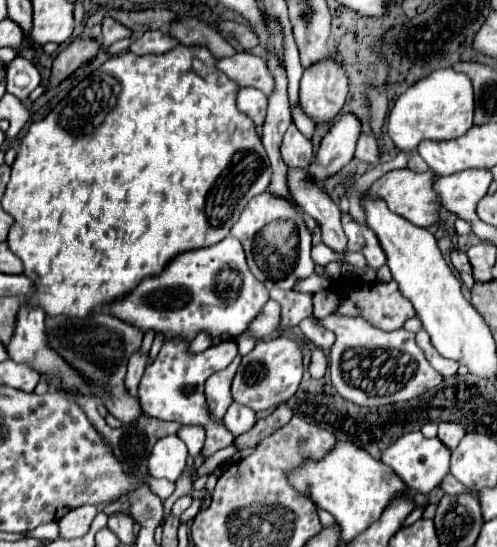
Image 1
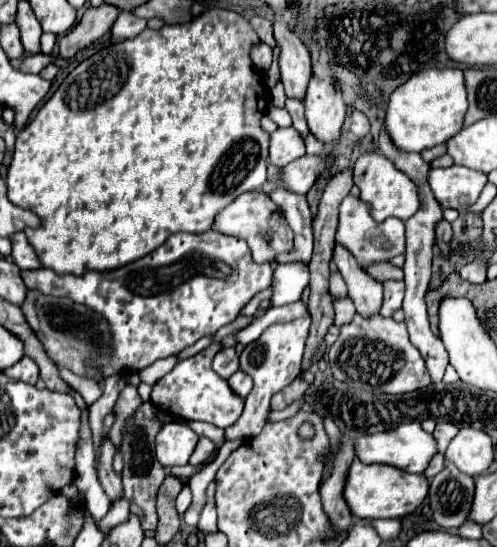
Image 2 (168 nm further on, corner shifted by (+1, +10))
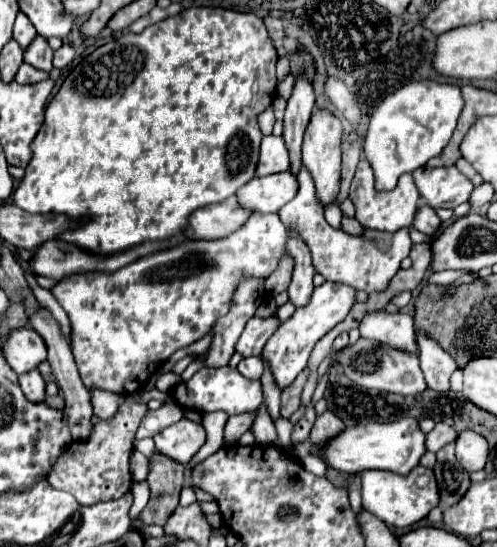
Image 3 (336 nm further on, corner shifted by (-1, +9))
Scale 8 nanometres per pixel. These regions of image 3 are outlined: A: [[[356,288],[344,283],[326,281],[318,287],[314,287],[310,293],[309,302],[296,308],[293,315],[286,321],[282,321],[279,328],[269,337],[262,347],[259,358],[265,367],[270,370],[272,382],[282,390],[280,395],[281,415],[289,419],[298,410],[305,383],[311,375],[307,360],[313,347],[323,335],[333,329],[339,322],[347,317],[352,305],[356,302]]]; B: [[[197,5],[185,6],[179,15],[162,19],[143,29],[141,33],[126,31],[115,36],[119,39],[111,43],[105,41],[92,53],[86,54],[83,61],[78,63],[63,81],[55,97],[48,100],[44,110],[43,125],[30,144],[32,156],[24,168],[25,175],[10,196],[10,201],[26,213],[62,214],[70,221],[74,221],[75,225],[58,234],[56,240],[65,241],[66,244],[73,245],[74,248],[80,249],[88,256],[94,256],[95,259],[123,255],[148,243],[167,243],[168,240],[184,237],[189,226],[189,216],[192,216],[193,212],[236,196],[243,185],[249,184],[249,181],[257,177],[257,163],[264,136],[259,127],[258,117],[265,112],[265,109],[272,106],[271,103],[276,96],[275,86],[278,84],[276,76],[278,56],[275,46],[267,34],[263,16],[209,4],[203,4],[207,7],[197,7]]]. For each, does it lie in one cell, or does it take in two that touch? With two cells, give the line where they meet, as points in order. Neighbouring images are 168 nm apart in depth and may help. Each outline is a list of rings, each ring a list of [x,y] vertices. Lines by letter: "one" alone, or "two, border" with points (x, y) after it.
A: two, border (305, 365), (292, 382), (282, 390)
B: one

